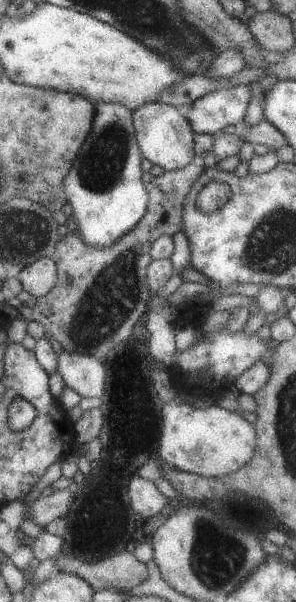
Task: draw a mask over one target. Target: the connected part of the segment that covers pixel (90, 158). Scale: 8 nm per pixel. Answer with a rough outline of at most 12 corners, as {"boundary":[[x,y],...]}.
{"boundary":[[95,102],[62,190],[81,239],[145,213],[132,110]]}

